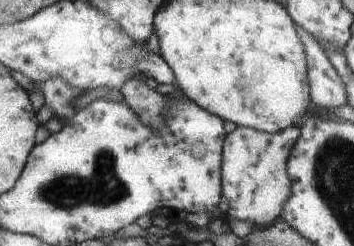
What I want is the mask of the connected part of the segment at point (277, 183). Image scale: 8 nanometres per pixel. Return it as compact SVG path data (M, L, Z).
M296 126L272 134L236 127L236 130L224 137L221 197L225 220L244 221L265 228L281 218L291 195L292 179L287 171L288 157L300 135L300 127Z

